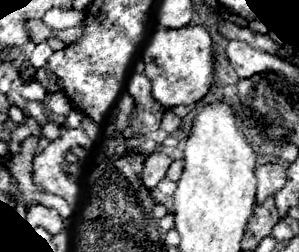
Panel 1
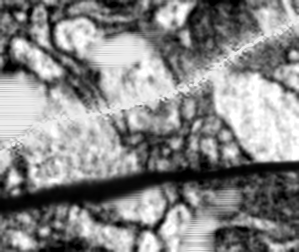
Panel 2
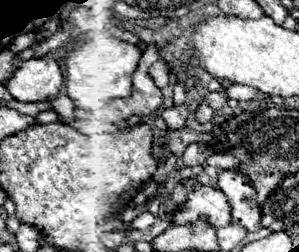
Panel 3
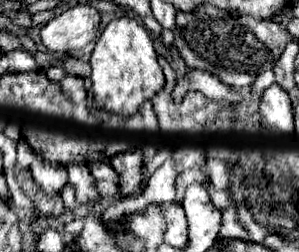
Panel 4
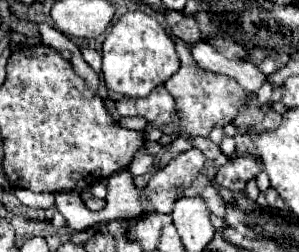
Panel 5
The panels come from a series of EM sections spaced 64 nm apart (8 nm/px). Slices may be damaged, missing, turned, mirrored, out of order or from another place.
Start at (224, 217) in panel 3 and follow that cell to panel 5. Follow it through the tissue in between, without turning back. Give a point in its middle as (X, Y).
(171, 244)

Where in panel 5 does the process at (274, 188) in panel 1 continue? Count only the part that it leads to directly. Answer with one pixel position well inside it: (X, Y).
(297, 88)

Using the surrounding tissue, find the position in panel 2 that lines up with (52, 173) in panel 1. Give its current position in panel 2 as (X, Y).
(110, 209)

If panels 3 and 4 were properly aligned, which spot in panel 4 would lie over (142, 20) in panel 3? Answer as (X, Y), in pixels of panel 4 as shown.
(184, 62)

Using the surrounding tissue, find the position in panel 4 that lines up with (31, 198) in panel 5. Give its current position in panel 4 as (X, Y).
(46, 172)

